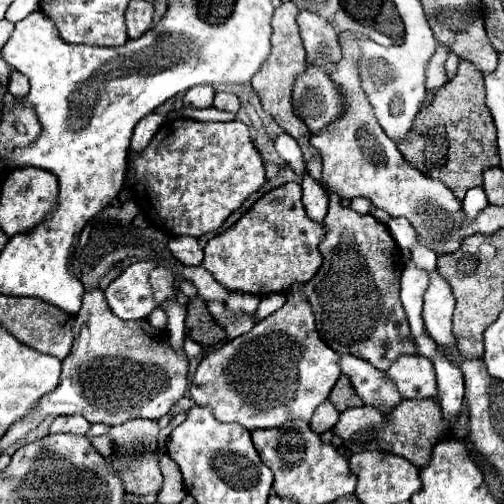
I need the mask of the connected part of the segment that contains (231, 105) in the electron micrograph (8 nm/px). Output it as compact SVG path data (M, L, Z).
M217 92L215 94L215 102L213 102L215 108L219 110L227 110L227 112L237 112L241 108L241 102L235 94L229 94L229 92Z

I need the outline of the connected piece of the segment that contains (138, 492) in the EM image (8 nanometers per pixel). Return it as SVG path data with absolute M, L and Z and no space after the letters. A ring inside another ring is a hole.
M127 420L125 424L119 426L111 426L107 436L113 440L113 456L115 462L111 464L111 468L119 474L125 492L131 492L135 496L145 496L151 492L159 492L163 486L163 474L159 468L157 458L153 456L155 450L159 450L159 424L155 420Z

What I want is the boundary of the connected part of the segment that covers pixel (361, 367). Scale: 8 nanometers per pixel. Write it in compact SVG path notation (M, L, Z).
M341 354L339 366L343 374L351 378L351 384L357 396L363 400L363 404L377 406L387 412L389 408L397 406L403 400L395 384L391 384L391 380L387 380L383 372L373 368L369 362L355 358L351 354Z

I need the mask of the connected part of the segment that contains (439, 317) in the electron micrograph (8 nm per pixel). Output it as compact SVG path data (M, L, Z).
M433 270L429 272L429 288L425 292L423 320L429 336L445 348L455 346L455 336L451 332L451 316L455 308L455 296L451 286L443 280L443 276Z

